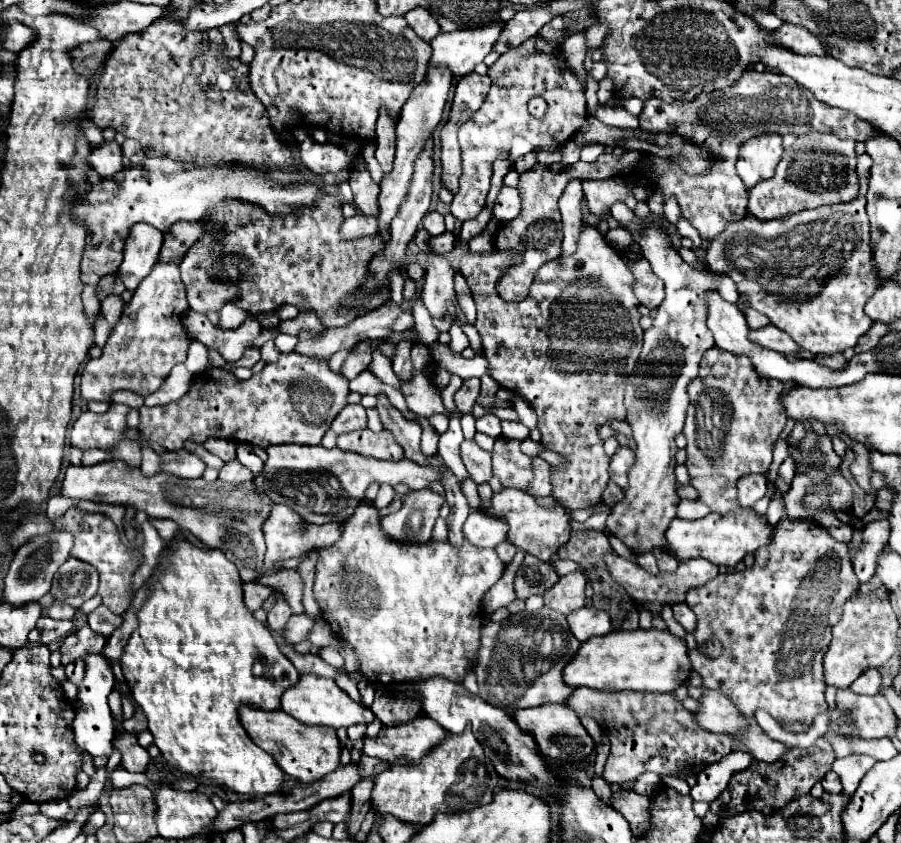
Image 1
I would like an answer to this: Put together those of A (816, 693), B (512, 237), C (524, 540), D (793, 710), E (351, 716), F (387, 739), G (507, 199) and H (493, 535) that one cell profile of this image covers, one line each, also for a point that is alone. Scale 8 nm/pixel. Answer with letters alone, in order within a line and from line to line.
A D
B
C
E
F
G
H

